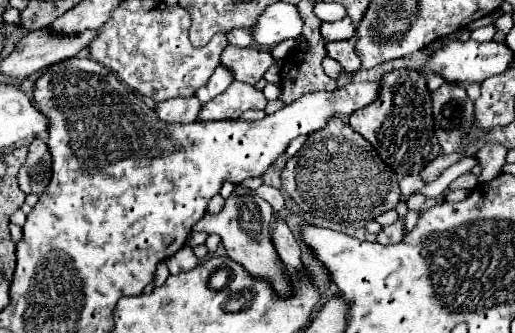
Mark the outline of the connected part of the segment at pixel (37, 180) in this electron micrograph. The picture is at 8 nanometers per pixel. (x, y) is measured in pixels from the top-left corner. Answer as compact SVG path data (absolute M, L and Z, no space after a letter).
M34 140L28 146L28 158L20 168L18 184L26 194L42 194L50 182L50 152L44 140Z

